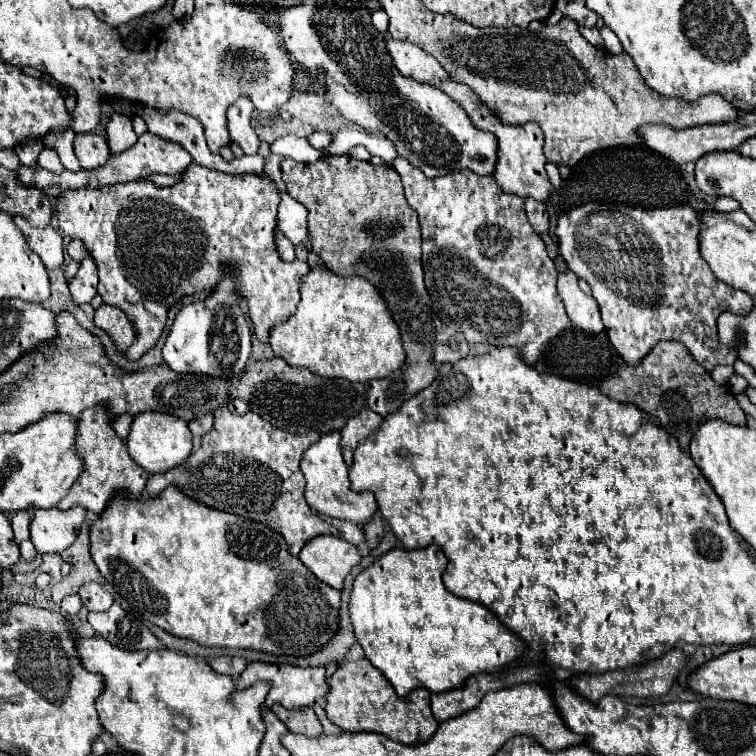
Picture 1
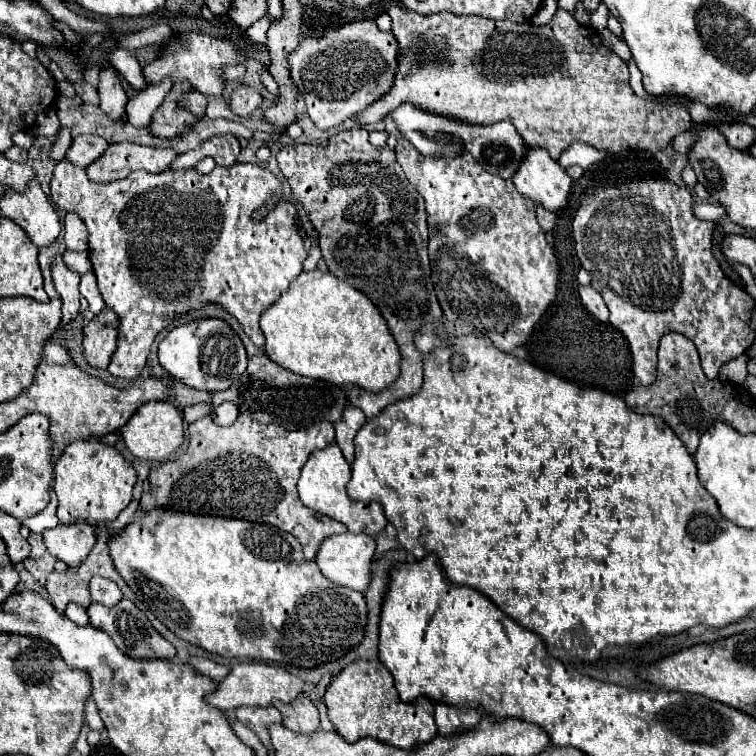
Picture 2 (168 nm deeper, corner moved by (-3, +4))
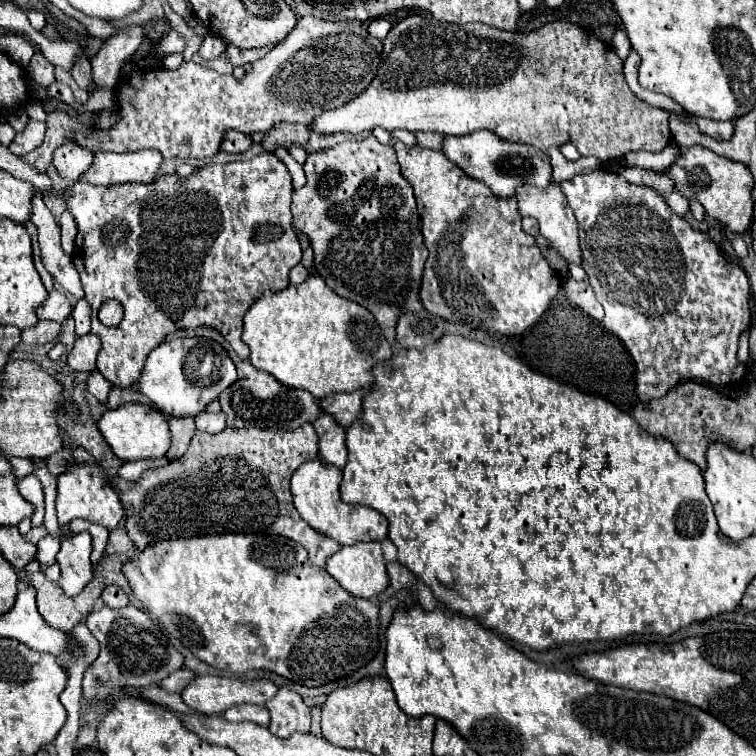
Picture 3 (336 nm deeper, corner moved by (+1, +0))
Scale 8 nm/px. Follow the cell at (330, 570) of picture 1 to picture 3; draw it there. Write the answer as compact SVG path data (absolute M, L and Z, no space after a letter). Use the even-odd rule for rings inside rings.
M378 542L342 546L326 562L326 572L358 598L374 598L388 586L386 562Z

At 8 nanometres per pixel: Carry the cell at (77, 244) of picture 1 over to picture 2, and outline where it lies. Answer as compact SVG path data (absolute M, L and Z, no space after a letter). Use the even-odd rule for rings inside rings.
M68 212L64 216L64 242L66 242L66 250L86 252L86 236L88 236L86 226L78 218L78 214Z

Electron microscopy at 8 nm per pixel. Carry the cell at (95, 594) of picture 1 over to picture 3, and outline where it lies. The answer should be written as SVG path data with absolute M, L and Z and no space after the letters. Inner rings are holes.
M108 584L102 590L100 600L104 606L110 606L110 608L124 608L128 604L128 596L124 594L124 590L120 586L112 586L112 584Z

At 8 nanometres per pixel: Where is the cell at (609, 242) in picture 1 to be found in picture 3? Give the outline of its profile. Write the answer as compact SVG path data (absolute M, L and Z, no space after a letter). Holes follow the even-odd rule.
M594 170L566 180L562 192L578 220L582 268L606 310L604 328L614 334L636 366L636 392L642 402L662 398L678 382L702 380L706 384L742 382L746 366L738 364L738 340L750 328L750 284L744 270L724 260L706 232L694 230L676 216L664 196L654 188L630 184L624 176Z

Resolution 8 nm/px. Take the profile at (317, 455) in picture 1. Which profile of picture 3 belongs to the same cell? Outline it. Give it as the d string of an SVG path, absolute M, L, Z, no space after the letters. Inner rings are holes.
M318 458L302 464L292 474L292 496L294 496L294 506L300 512L300 516L310 526L314 526L314 530L338 540L340 544L384 540L388 536L386 518L374 508L350 506L350 504L342 502L340 482L342 482L342 470L340 468L330 468L330 464L322 464L322 460L318 460Z

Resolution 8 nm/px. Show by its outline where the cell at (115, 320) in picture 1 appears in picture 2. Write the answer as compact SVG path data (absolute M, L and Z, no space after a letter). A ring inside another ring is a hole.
M104 308L92 322L84 326L84 342L82 354L86 362L94 368L106 368L110 364L110 356L116 348L116 330L118 330L118 316Z

